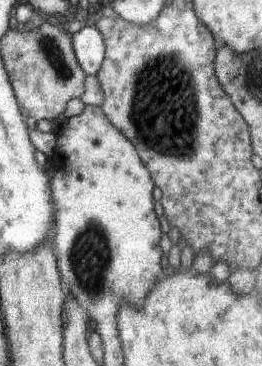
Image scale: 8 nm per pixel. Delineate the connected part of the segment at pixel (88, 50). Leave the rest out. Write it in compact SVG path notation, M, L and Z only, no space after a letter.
M92 25L82 27L71 36L73 51L86 75L95 75L102 66L105 57L105 46L102 35Z

